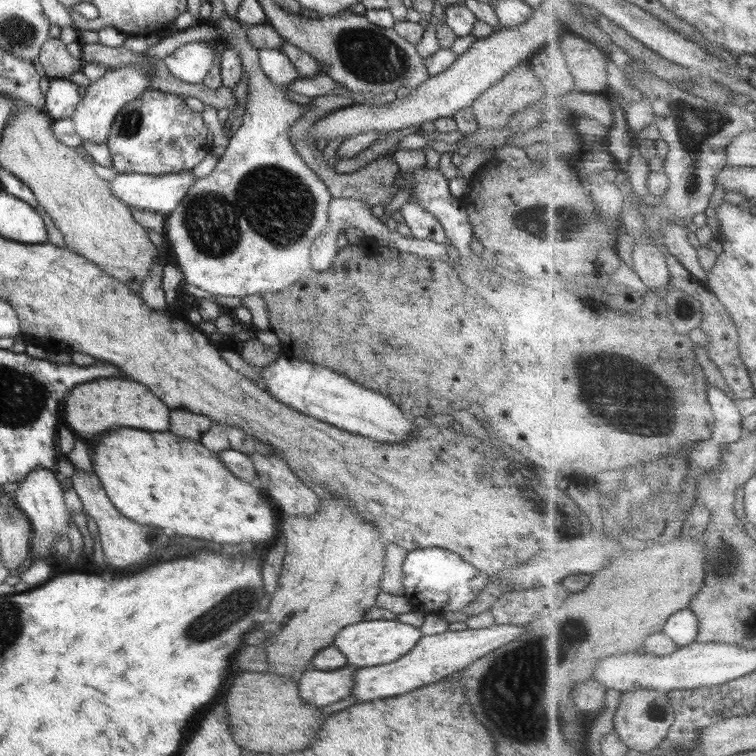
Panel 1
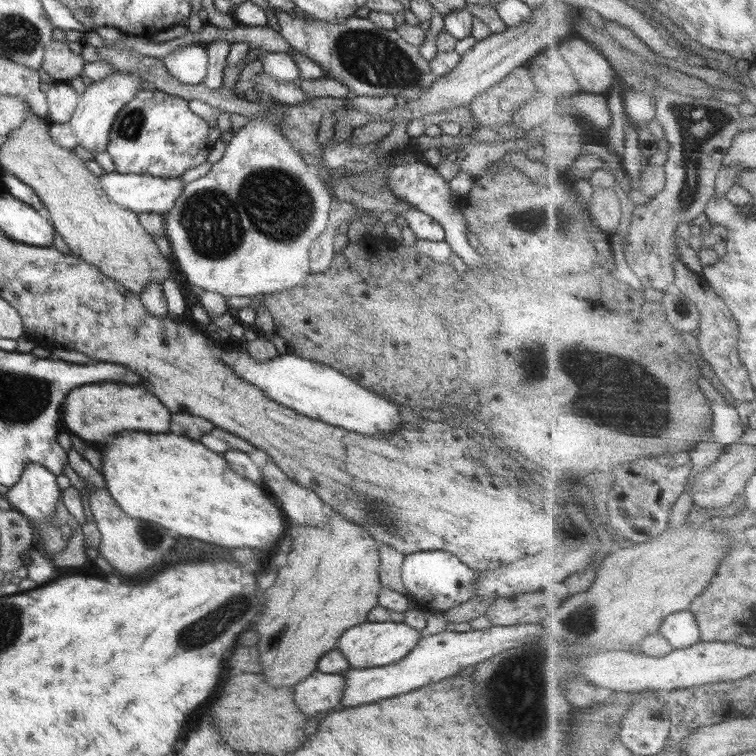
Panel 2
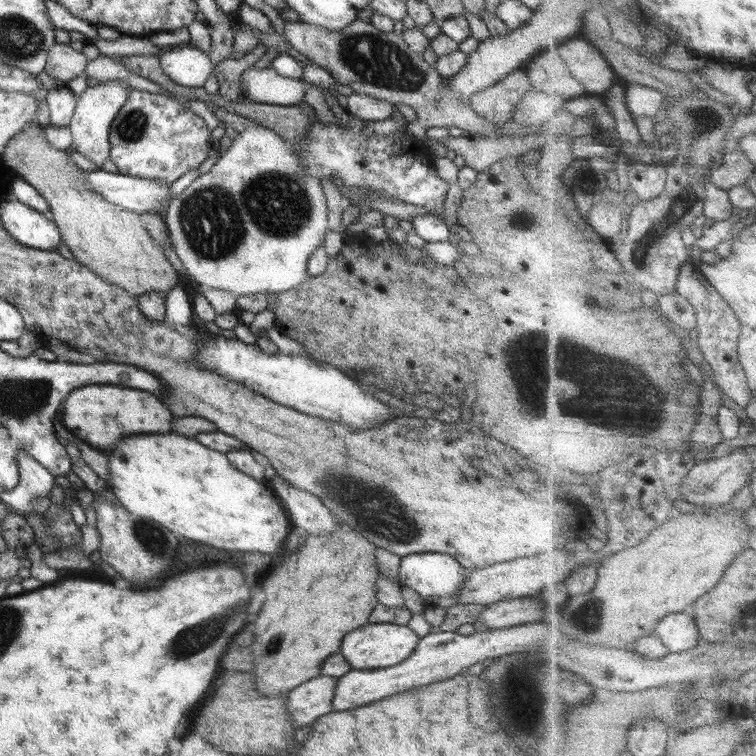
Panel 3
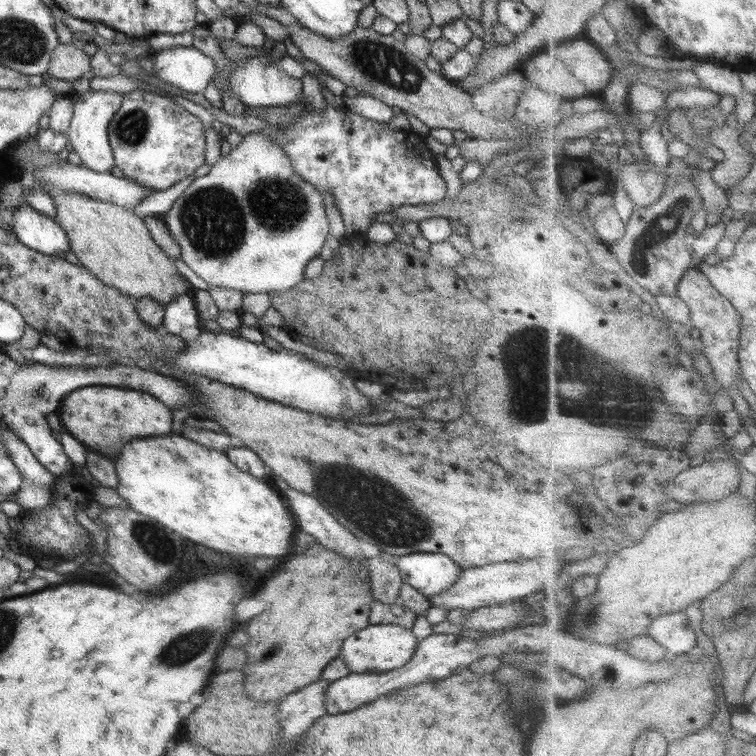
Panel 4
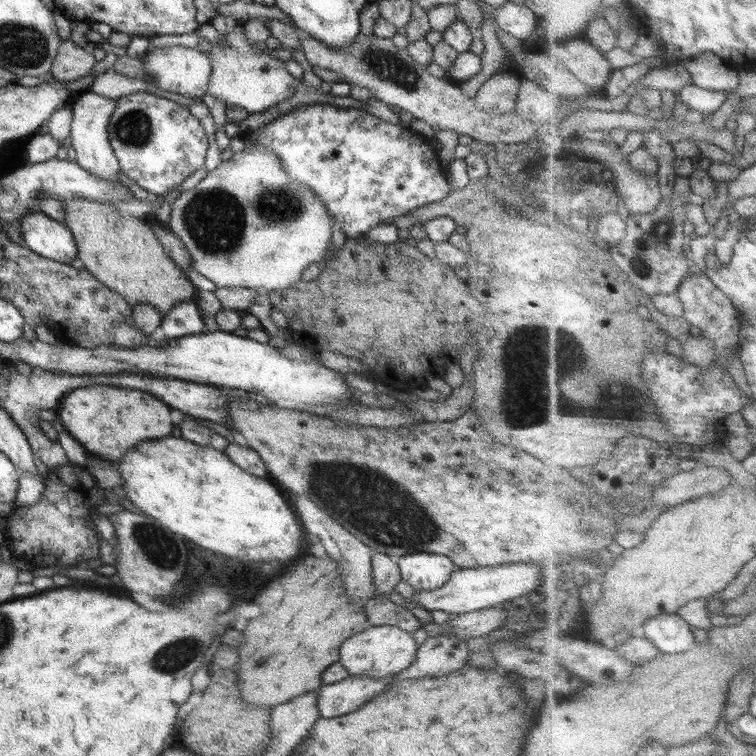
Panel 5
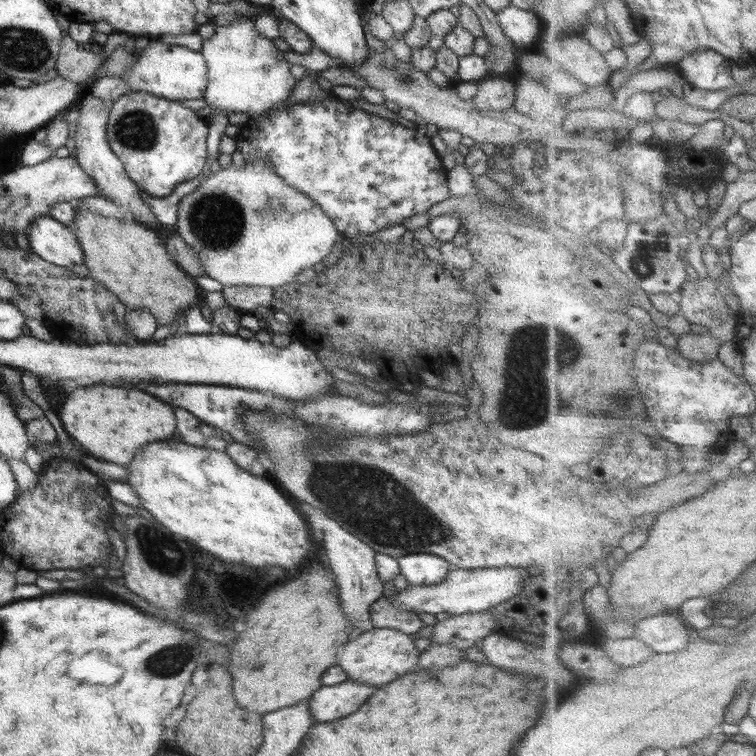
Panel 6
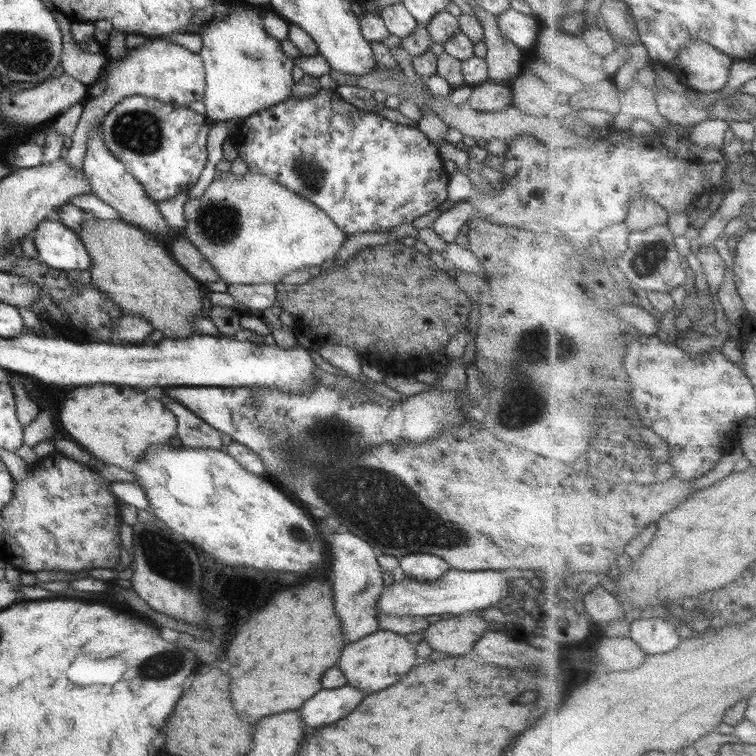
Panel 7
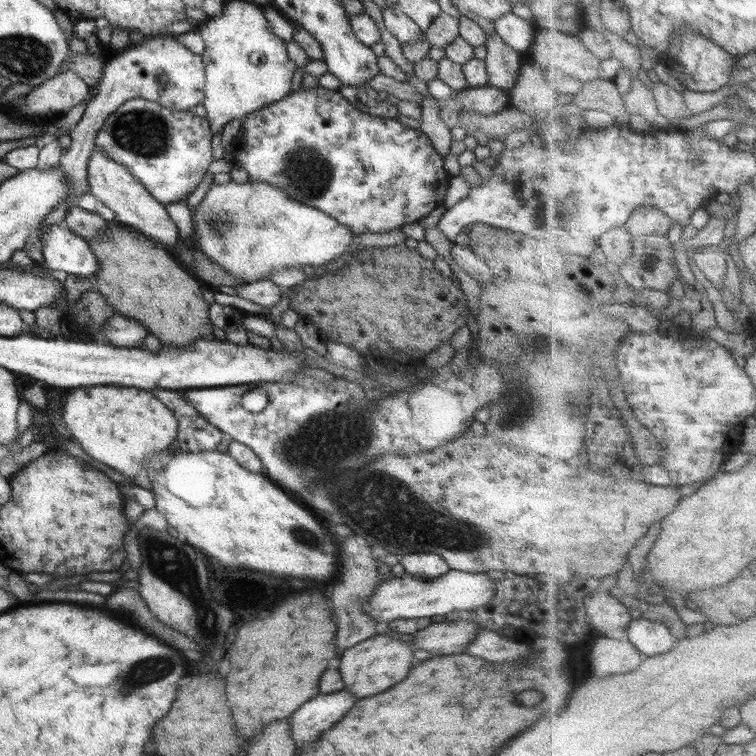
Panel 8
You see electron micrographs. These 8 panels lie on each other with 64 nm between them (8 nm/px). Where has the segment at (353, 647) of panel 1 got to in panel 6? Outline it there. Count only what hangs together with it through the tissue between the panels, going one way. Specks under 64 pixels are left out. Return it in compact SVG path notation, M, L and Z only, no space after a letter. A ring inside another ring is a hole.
M376 628L359 632L341 647L337 655L338 666L346 672L349 680L380 688L392 680L410 673L418 665L420 651L414 645L410 634L394 628Z

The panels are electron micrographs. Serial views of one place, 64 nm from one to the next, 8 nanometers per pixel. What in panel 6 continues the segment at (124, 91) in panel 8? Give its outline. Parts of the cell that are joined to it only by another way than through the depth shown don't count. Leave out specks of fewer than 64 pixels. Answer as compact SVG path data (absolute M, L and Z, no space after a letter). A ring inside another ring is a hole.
M154 39L150 40L150 44L140 53L134 55L136 61L121 76L132 92L148 92L158 98L179 103L180 100L204 98L208 82L208 66L200 51L193 51L184 46L162 44Z

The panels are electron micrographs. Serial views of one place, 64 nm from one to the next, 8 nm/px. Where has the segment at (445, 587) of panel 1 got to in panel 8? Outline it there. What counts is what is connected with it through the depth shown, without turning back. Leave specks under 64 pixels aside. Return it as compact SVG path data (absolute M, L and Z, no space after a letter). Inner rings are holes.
M410 552L401 555L399 563L402 564L406 573L424 580L438 578L451 569L447 560L434 553Z

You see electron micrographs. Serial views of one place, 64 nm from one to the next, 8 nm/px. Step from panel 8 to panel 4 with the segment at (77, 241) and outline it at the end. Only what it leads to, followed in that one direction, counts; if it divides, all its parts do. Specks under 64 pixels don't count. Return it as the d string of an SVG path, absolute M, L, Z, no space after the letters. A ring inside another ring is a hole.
M24 203L12 210L11 217L15 237L27 248L62 259L71 250L70 240L56 219Z

